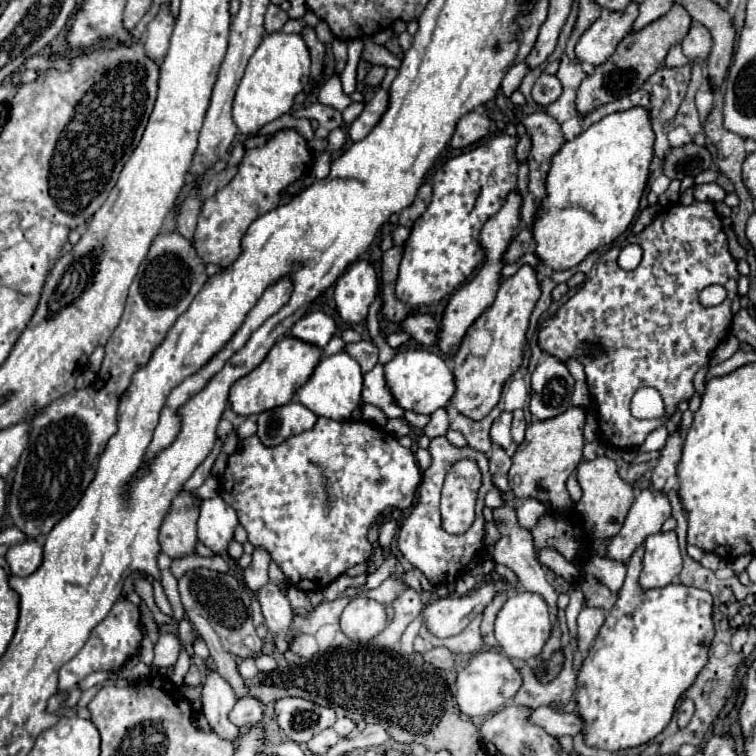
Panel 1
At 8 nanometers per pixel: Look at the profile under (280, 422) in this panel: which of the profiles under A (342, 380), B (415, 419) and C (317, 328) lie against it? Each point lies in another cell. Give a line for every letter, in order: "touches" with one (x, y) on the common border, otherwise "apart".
A: touches (306, 407)
B: apart
C: apart

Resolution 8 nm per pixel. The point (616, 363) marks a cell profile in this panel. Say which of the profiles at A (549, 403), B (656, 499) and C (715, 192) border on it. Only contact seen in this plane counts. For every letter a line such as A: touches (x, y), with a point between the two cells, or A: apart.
A: touches (556, 356)
B: apart
C: touches (704, 201)

